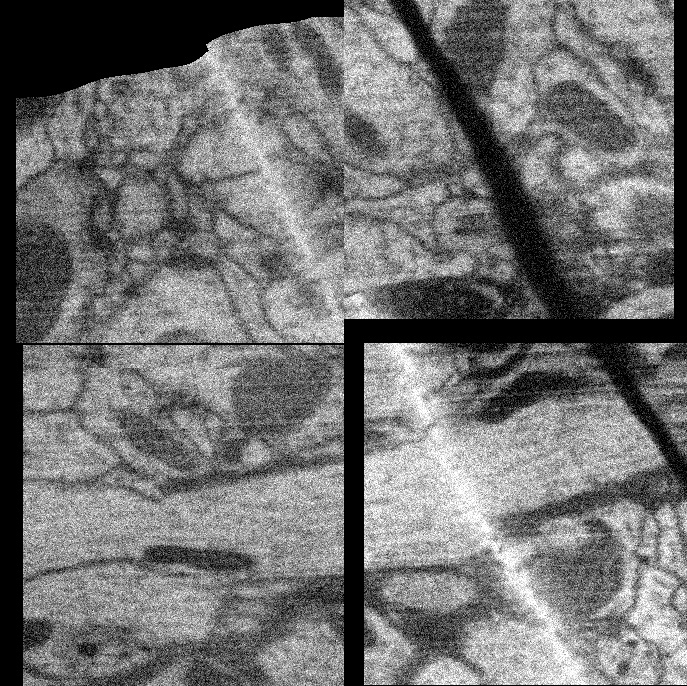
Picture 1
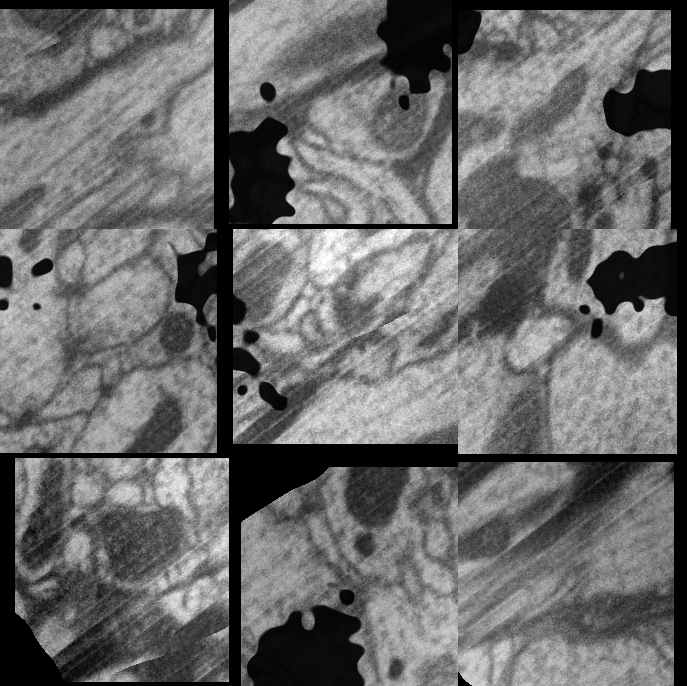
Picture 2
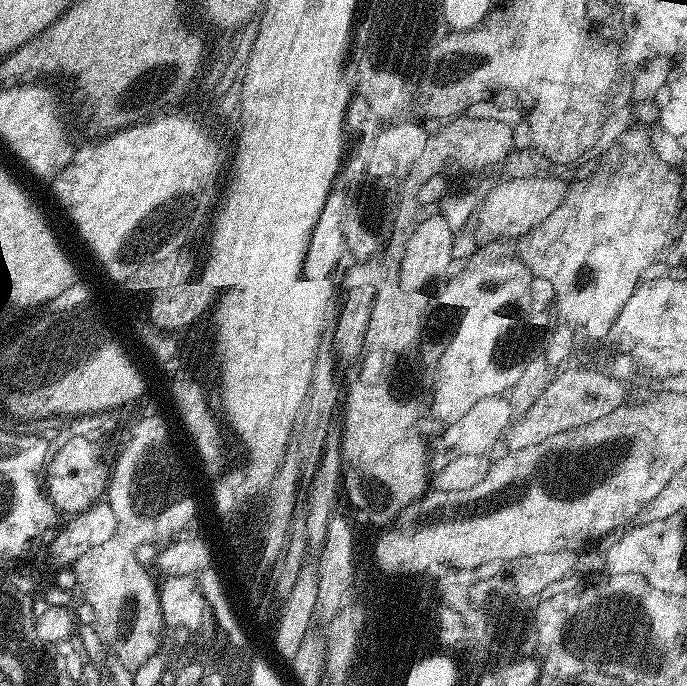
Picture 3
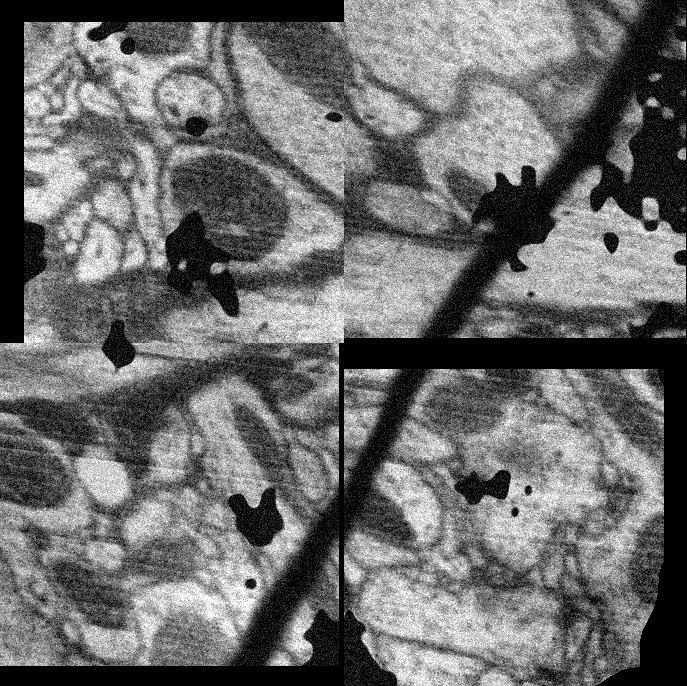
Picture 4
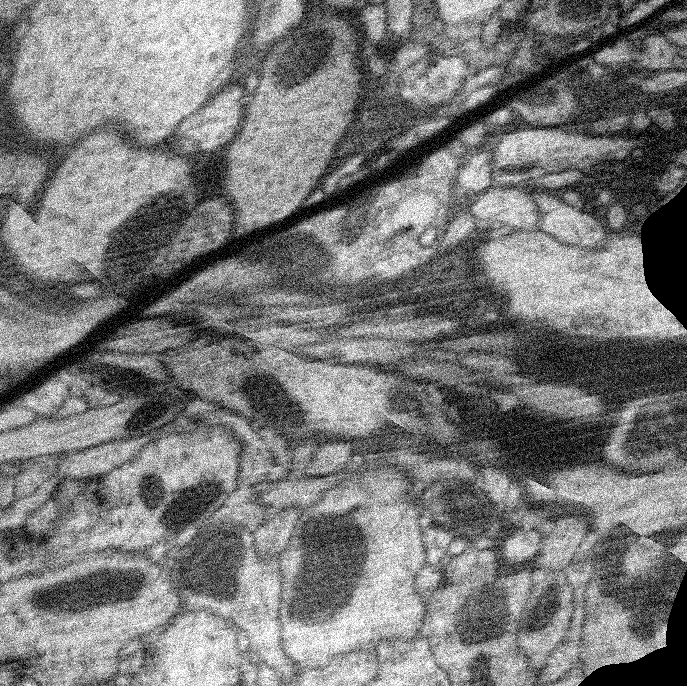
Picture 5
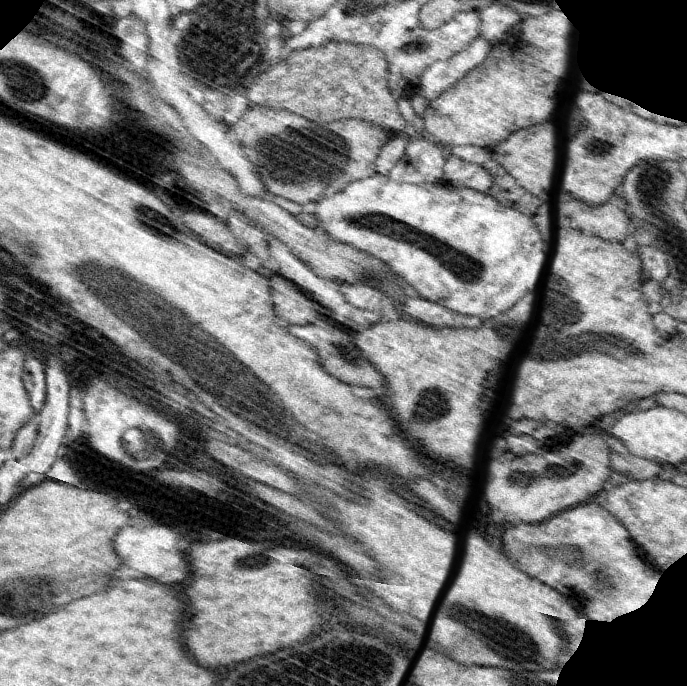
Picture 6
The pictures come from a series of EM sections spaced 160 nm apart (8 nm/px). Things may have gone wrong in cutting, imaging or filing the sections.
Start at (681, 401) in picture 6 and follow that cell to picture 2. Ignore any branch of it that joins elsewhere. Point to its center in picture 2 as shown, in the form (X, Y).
(666, 20)

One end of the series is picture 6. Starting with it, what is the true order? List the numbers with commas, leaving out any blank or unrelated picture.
6, 2, 1, 4, 3, 5

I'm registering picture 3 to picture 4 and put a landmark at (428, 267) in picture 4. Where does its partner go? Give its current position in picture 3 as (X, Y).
(230, 303)

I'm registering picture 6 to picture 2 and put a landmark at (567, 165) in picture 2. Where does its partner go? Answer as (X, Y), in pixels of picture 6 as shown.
(543, 388)

